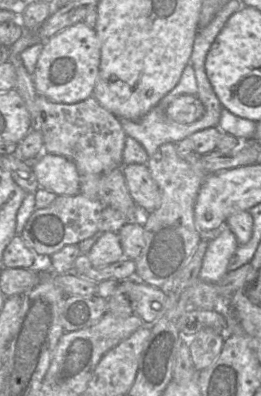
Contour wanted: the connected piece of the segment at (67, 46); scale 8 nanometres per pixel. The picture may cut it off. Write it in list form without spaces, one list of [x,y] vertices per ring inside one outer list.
[[[83,21],[71,25],[43,42],[32,81],[38,95],[50,101],[74,104],[93,97],[100,65],[100,40],[94,28]]]

